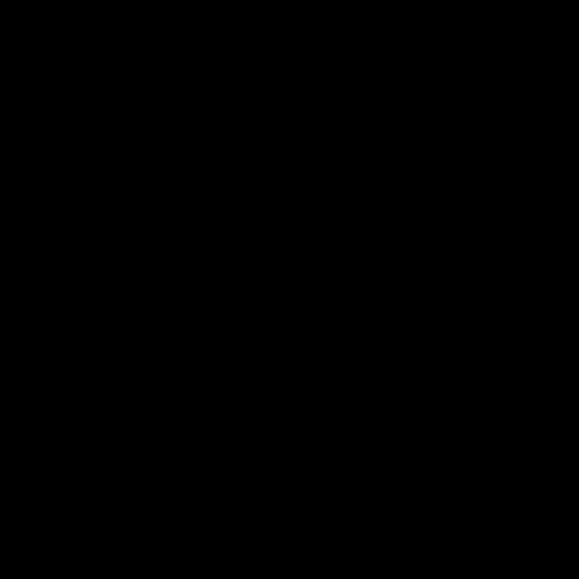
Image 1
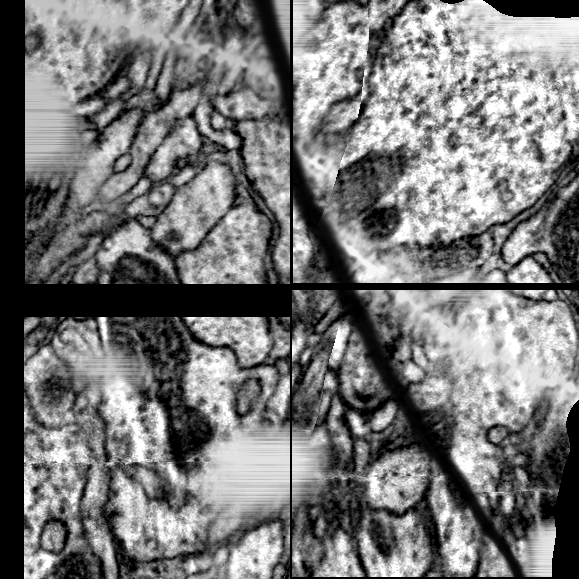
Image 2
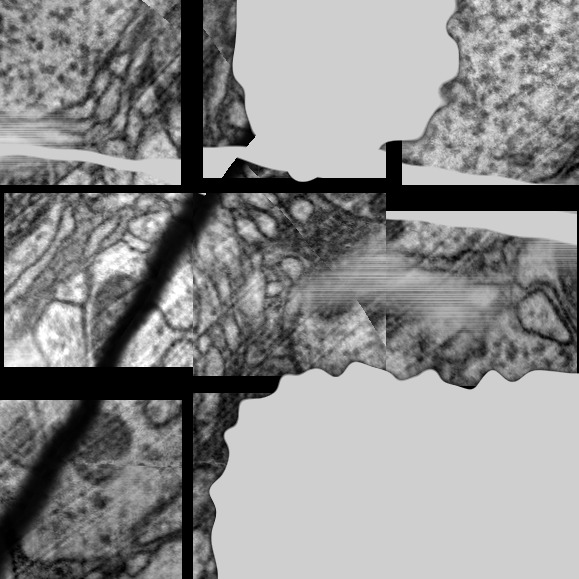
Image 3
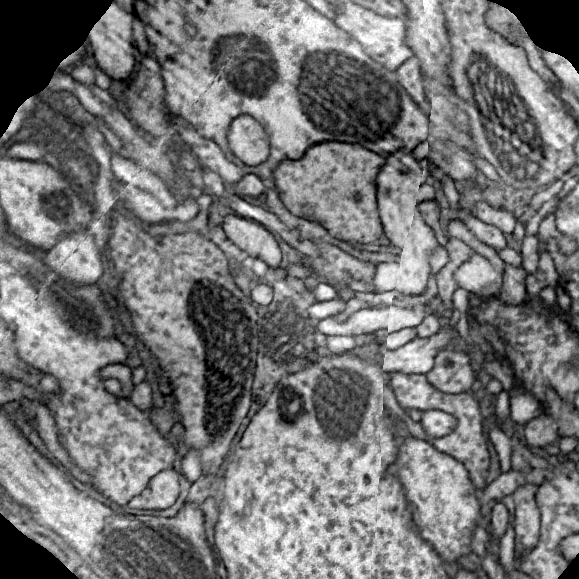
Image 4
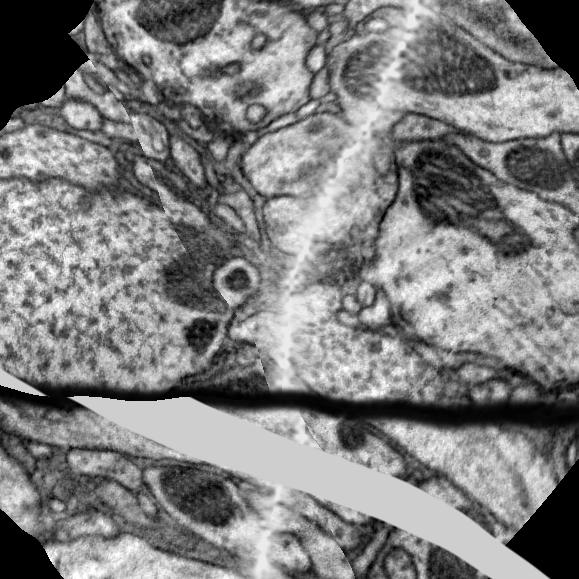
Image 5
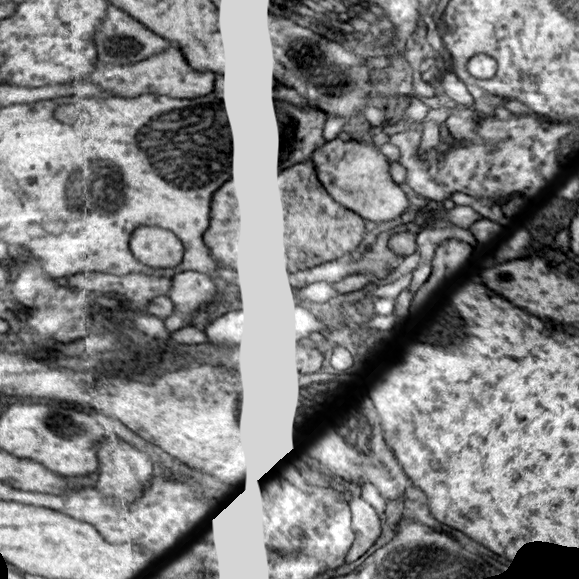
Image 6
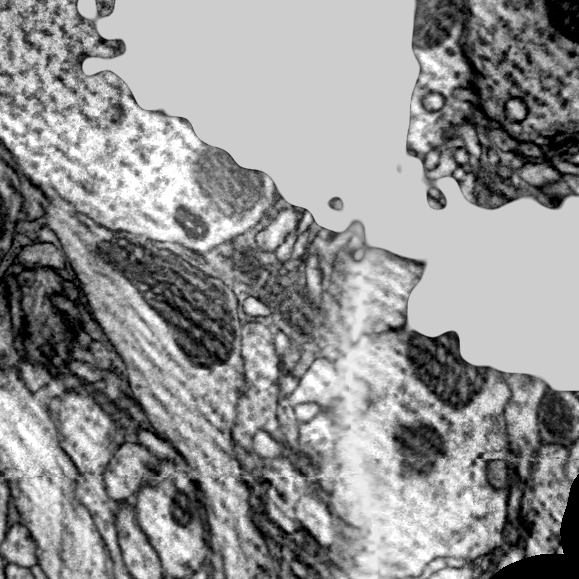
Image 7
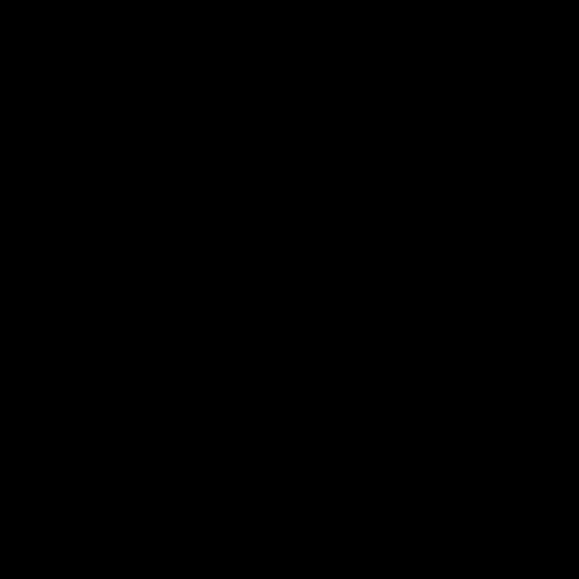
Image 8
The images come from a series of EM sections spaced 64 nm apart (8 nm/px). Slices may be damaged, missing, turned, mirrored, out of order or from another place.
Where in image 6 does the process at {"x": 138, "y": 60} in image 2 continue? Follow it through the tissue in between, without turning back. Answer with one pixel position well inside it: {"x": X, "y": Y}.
{"x": 455, "y": 89}

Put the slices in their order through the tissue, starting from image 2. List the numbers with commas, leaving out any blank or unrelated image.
2, 3, 4, 6, 7, 5

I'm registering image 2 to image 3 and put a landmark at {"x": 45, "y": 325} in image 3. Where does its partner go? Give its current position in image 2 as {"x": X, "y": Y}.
{"x": 62, "y": 342}

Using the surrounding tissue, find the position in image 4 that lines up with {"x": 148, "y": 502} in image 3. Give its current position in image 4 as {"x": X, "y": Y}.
{"x": 178, "y": 67}

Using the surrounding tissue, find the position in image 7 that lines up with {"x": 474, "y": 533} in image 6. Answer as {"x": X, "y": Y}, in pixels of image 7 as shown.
{"x": 13, "y": 147}

